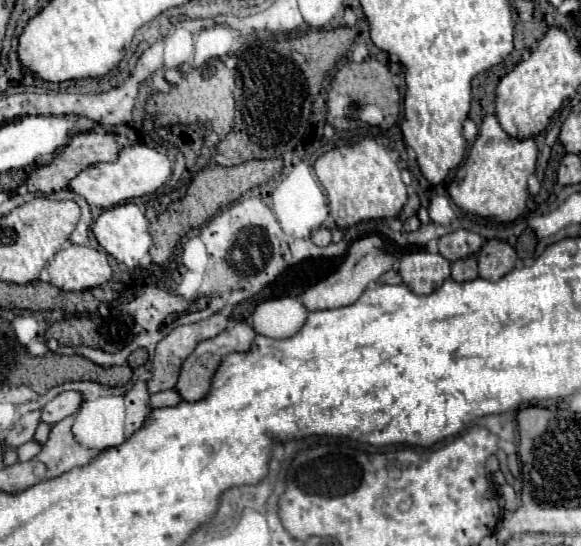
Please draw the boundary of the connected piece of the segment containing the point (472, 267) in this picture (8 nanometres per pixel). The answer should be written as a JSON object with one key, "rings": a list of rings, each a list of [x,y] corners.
{"rings":[[[470,255],[466,259],[458,259],[456,263],[452,263],[452,279],[454,281],[472,281],[478,277],[478,269],[476,269],[476,257]]]}

